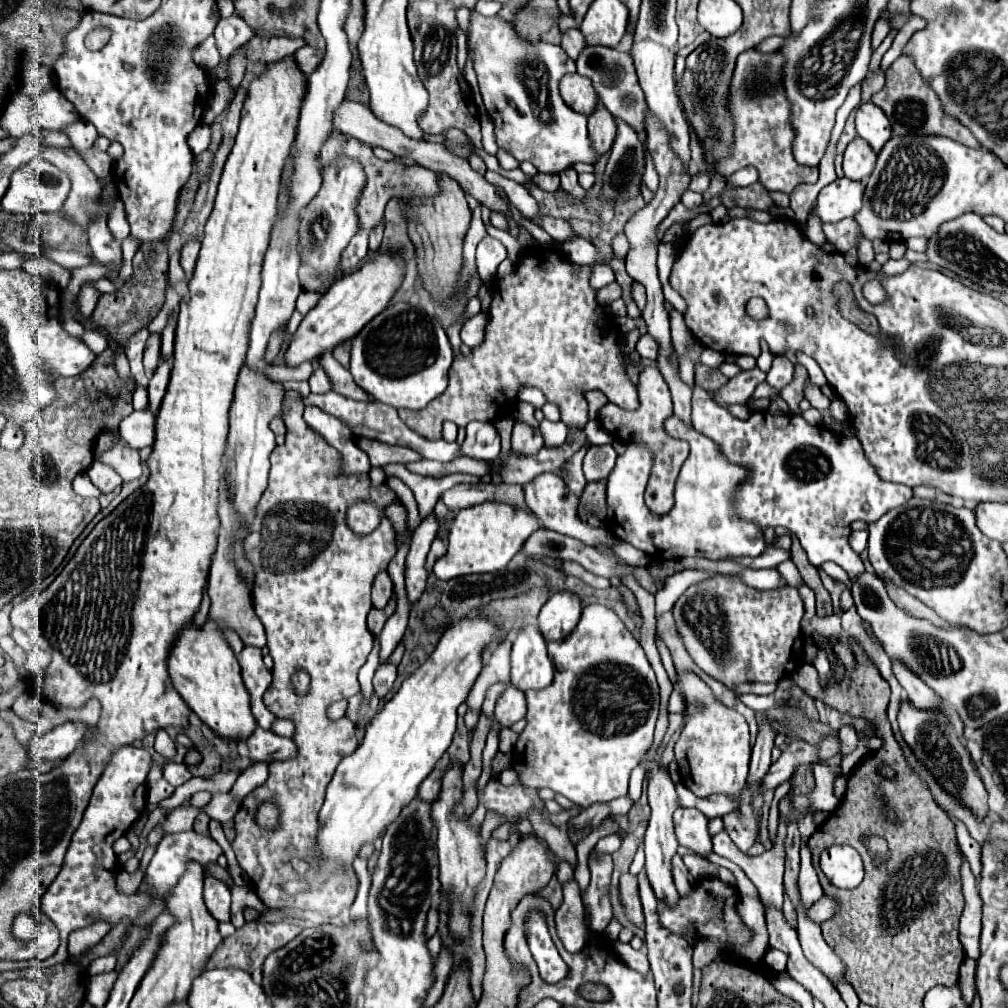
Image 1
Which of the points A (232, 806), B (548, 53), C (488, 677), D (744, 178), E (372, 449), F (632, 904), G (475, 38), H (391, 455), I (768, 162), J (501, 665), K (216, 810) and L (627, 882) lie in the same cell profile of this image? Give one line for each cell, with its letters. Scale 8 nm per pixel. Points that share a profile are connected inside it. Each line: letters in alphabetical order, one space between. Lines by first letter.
A K
B G
C J
D
E H
F L
I

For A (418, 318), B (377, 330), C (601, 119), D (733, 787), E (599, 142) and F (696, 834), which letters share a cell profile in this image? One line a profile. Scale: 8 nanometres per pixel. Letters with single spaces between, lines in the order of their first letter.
A B
C E
D
F

